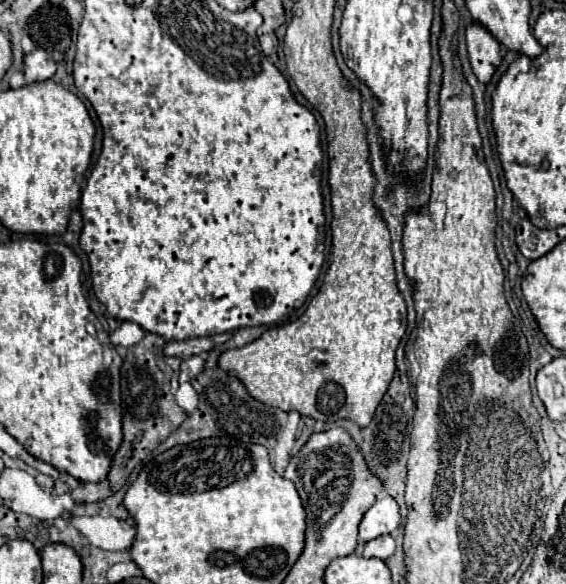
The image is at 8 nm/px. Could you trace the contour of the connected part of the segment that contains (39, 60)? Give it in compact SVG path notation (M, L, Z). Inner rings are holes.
M39 47L33 49L31 53L25 53L23 67L25 67L23 75L25 75L27 83L51 79L55 75L55 61Z

